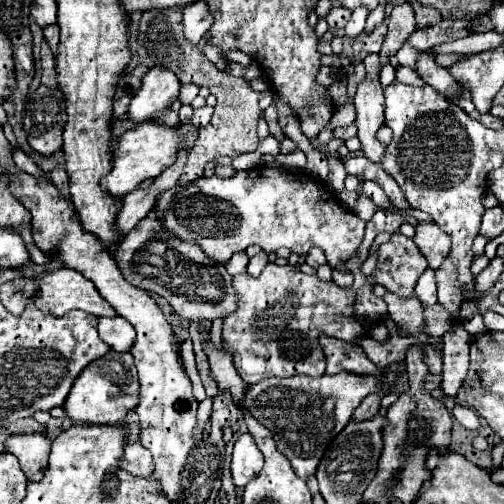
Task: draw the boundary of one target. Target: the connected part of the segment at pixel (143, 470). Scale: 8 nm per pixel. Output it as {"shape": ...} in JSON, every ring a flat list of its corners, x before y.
{"shape":[[134,443,134,445,126,445,120,467,132,475,150,477,154,471,154,461,152,461,152,455,148,449,144,449,140,443]]}

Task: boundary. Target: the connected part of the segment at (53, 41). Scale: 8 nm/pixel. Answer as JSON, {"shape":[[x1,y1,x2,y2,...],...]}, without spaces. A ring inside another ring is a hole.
{"shape":[[56,23,44,27,44,37,46,37,46,41,48,41,48,45,50,45,54,55,56,55,56,49,58,49,58,33,60,33,60,29,58,29]]}

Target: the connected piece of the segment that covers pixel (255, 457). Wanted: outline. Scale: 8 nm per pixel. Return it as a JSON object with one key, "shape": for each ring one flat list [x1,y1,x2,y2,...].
{"shape":[[244,433,236,443,234,443,234,451,232,451,232,479,236,487,246,487,246,483,250,483,258,471,264,465,264,457,260,453,260,449,256,447,254,439,250,433]]}

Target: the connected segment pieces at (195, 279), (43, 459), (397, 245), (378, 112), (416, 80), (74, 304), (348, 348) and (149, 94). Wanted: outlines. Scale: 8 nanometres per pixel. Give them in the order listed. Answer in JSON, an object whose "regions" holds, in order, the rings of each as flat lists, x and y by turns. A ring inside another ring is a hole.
{"regions":[[[150,211,148,217,142,219,142,223,138,223,138,227,134,227,134,231,120,241,118,249,114,251,114,259,128,283,162,295,172,309,188,321,200,323,224,319,238,307,238,297,226,267,208,259,200,245,186,243,166,231,156,211]],[[30,433,30,435,10,435,4,441,4,449,12,453,28,477,28,481,40,481,44,471,48,469,48,455,50,455,52,439,44,433]],[[394,233,388,243,382,243,376,253,376,273,368,277,372,285,382,285,398,297,412,297,418,277,428,263,412,239]],[[366,55,364,59,366,77,358,85,354,95,356,105,356,127,358,139,362,141,362,153,368,153,368,159,380,163,384,145,376,141,376,131,384,125,384,89,380,85,380,59,378,55]],[[400,67,400,69,396,71,396,81,402,81,402,83,406,83,406,85,418,85,418,87,426,85,412,67]],[[58,269,58,271,46,271,38,277,34,277,34,283,38,285,36,293,30,297,34,301,36,307,40,307,42,311,48,311,52,315,66,315,72,309,82,309,86,313,92,313,96,317,114,317,116,311,98,295,94,283,90,283,90,279,86,279,82,273,74,271,74,269]],[[322,335,320,345,326,357,326,373,330,375,334,375,334,371,350,371,350,373,360,373,360,375,380,373,380,369,366,357,364,349,354,343,342,343,340,339]],[[162,65,150,67,140,81,142,85,138,93,132,97,128,109,128,119,132,119,134,123,154,119,154,115,170,107,180,93,178,77]]]}

